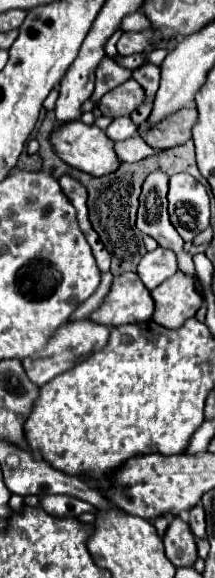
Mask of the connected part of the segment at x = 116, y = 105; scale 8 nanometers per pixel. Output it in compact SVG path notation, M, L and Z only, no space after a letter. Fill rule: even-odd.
M135 79L125 81L123 85L111 89L99 101L99 111L103 115L131 115L145 101L145 93Z

